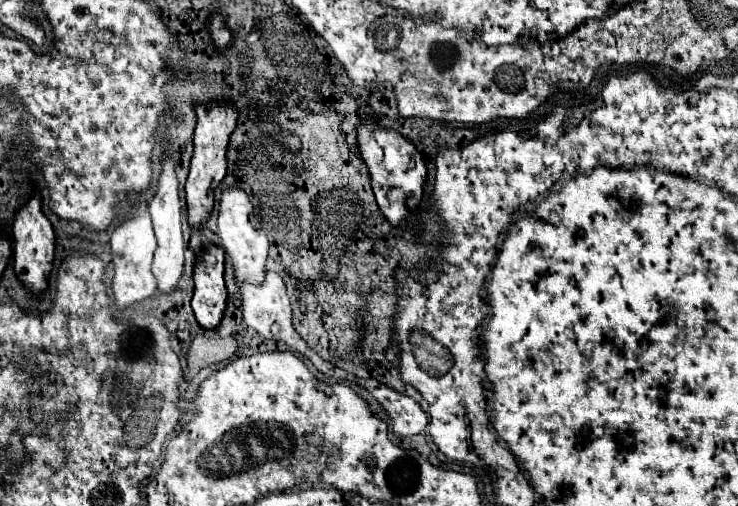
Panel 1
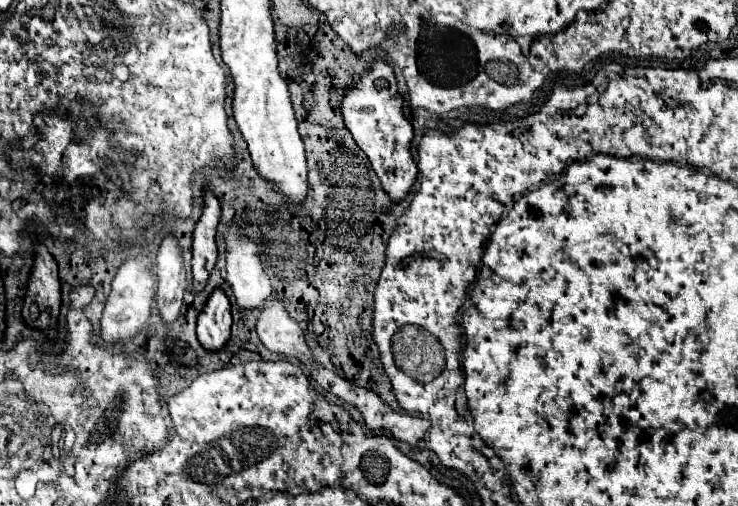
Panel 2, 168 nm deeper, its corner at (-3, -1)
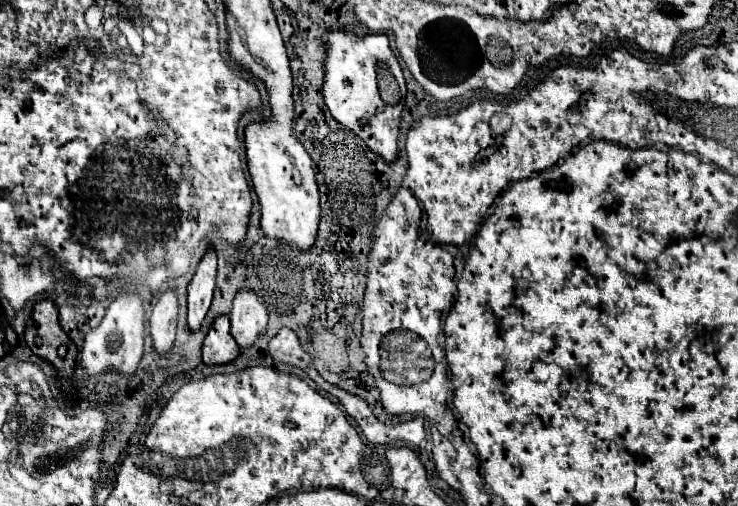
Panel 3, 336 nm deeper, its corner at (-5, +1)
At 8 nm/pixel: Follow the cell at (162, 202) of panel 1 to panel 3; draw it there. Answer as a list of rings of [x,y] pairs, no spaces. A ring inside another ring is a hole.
[[[166,290],[150,316],[150,336],[158,354],[166,354],[174,344],[176,334],[176,316],[178,316],[178,302],[172,290]]]

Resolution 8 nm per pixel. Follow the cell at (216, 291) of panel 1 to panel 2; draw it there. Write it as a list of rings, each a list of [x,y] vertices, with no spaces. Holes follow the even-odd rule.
[[[214,288],[198,316],[198,340],[206,350],[220,350],[230,338],[230,300],[222,288]]]

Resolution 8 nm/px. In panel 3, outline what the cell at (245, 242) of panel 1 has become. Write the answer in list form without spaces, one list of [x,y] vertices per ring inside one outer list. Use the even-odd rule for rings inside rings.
[[[240,290],[230,312],[230,334],[240,348],[250,348],[258,336],[266,332],[268,310],[264,302],[250,290]]]

